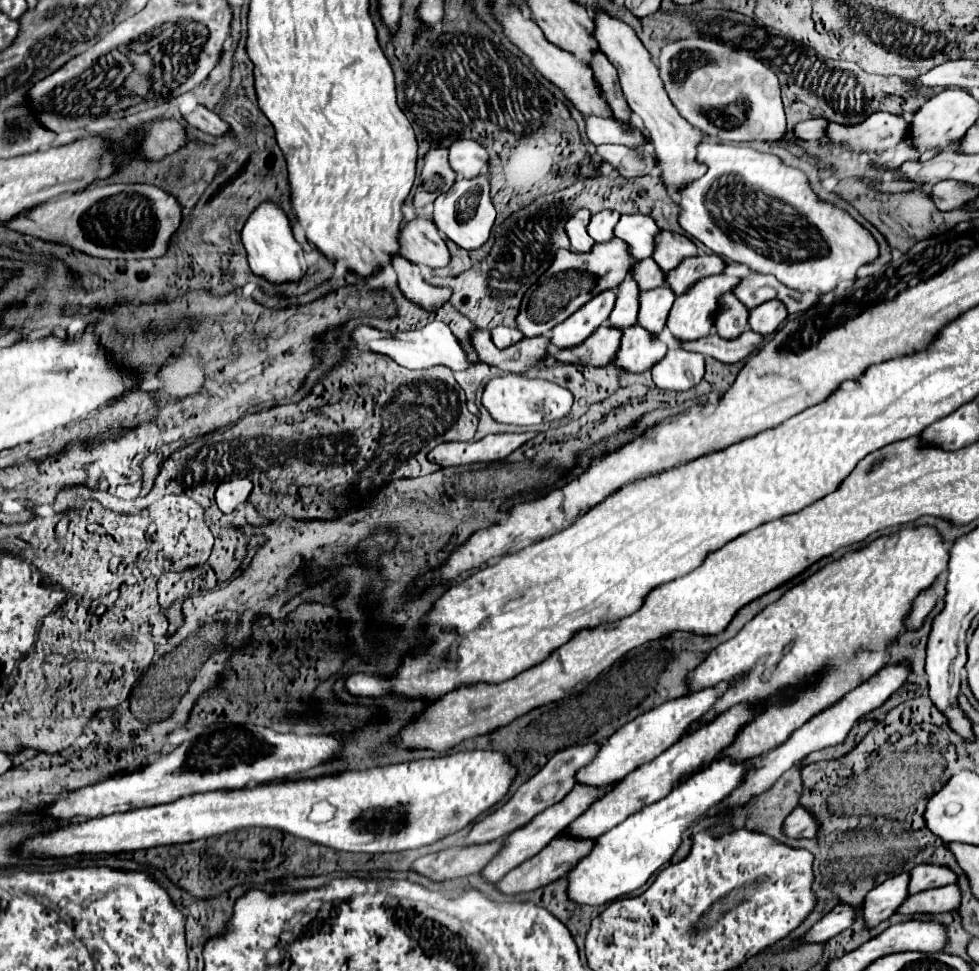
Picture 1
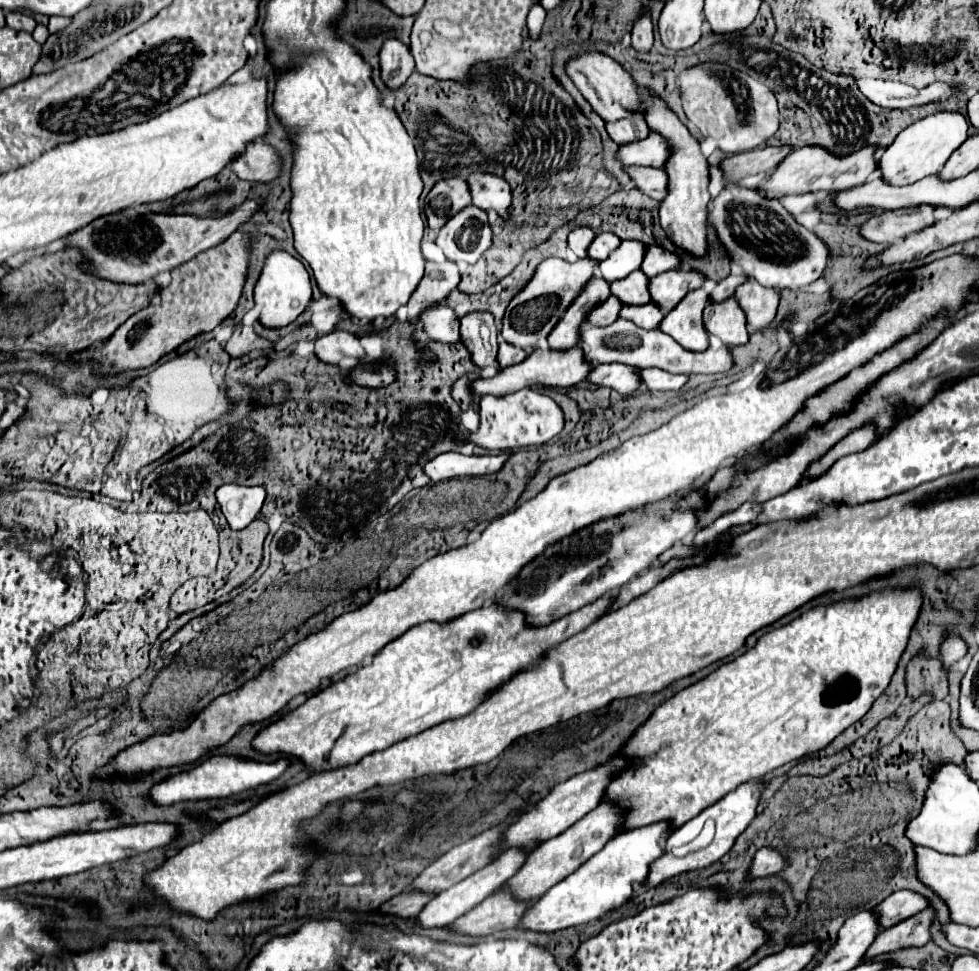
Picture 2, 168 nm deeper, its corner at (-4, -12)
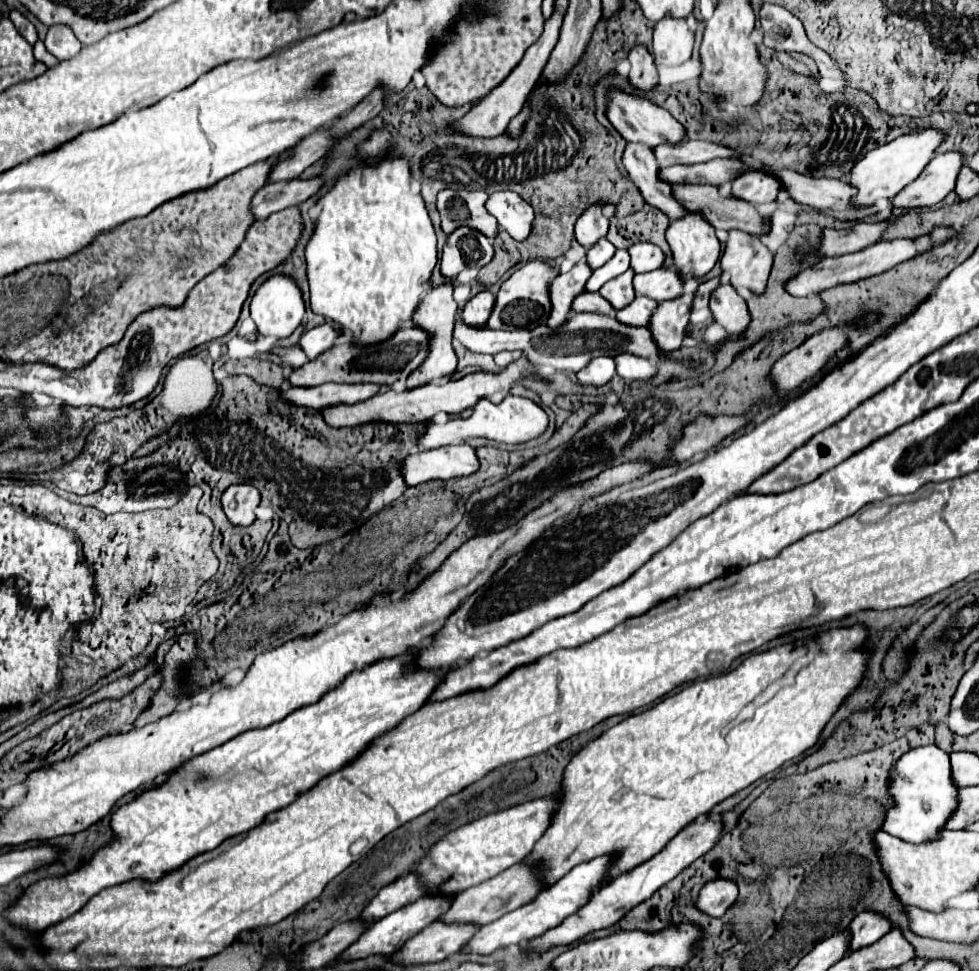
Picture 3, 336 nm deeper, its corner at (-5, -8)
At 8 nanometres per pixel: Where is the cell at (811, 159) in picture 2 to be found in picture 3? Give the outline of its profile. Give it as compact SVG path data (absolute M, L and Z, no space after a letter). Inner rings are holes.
M759 168L743 172L739 178L735 178L731 186L733 196L753 204L769 204L779 196L779 192L785 190L783 182L775 174Z

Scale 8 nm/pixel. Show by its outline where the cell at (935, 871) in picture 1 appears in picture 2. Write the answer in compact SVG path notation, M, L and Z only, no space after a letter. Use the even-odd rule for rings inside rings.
M900 890L890 894L884 902L880 902L874 908L874 914L878 914L878 924L882 930L896 926L898 922L922 912L926 908L926 900L920 894L914 894L910 890Z

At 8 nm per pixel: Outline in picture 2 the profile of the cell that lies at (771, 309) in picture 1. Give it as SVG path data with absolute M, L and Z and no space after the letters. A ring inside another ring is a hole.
M748 276L748 280L734 292L734 298L746 312L748 324L756 328L766 328L774 322L778 308L778 294L774 290L760 286L758 282L754 282L754 278Z

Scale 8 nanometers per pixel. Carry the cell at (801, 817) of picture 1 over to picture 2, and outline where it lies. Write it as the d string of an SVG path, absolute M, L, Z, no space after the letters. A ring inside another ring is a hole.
M762 848L754 854L752 864L748 868L748 880L756 880L756 878L764 878L770 874L776 874L784 864L782 864L782 854L778 850L772 848Z

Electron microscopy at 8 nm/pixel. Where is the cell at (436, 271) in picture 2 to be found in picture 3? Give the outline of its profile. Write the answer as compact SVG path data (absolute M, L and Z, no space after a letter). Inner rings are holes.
M445 280L443 284L435 286L427 296L421 298L419 306L413 312L413 324L423 330L425 334L429 334L429 354L425 358L425 362L413 370L407 378L407 388L415 388L415 386L423 386L431 380L443 378L443 376L451 376L457 368L457 356L451 348L451 328L455 322L455 312L457 312L457 304L453 300L453 284L449 280Z

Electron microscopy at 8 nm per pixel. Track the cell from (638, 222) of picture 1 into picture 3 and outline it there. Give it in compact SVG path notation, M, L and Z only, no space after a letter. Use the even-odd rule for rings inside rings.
M617 250L615 256L603 268L599 268L599 270L593 272L593 276L587 282L587 292L597 292L607 280L617 278L627 268L629 268L629 252L627 250Z

